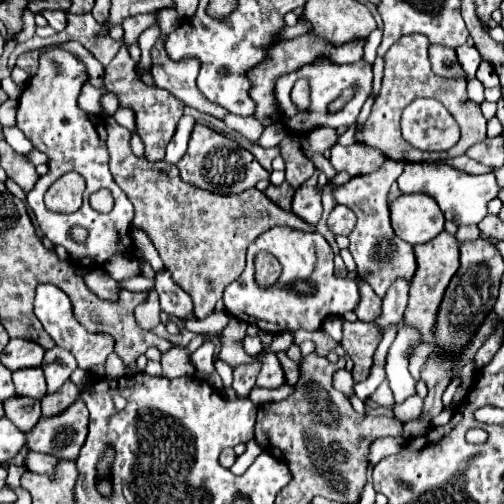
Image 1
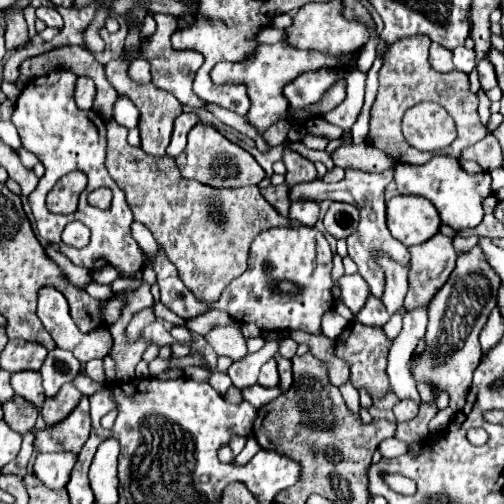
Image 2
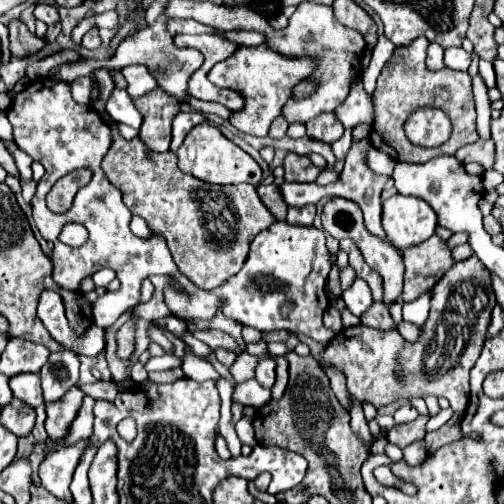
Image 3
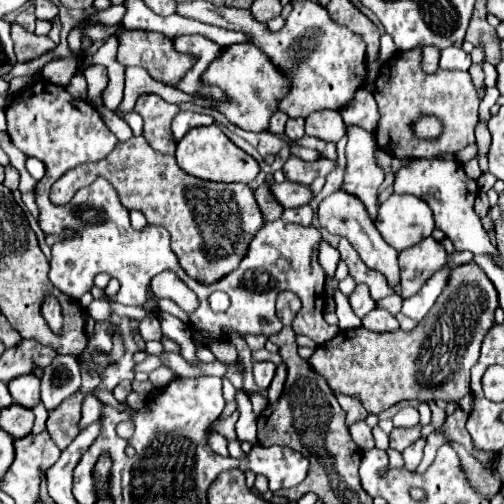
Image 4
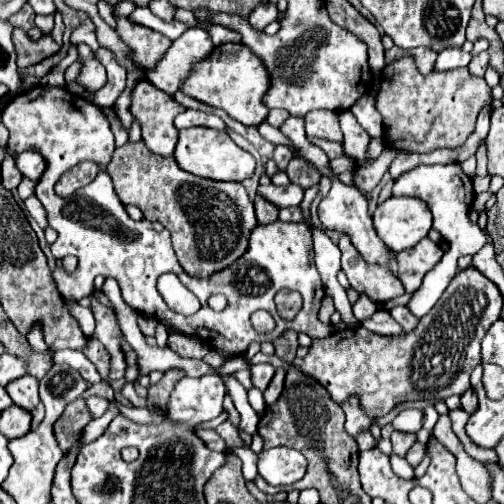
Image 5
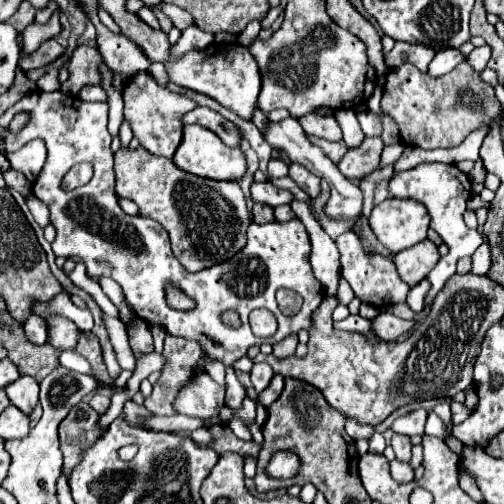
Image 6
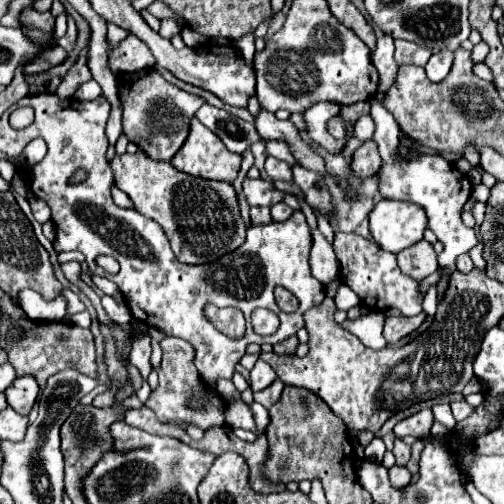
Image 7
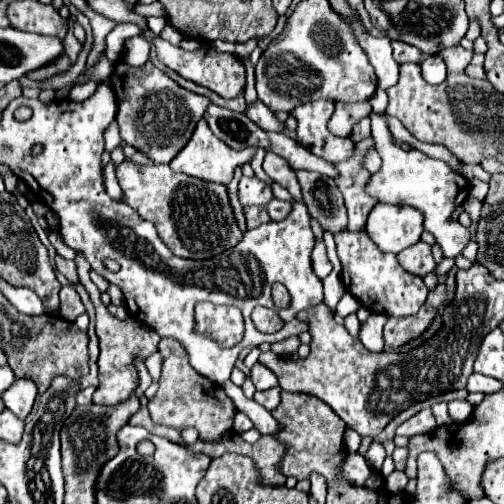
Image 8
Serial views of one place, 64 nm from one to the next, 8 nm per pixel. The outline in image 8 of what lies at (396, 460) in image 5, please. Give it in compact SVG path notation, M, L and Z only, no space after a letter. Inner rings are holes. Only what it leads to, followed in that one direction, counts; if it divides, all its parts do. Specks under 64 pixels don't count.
M394 470L394 472L386 478L386 490L388 490L390 494L402 492L402 490L406 488L406 484L408 484L406 474L404 474L404 472L398 472L398 470Z

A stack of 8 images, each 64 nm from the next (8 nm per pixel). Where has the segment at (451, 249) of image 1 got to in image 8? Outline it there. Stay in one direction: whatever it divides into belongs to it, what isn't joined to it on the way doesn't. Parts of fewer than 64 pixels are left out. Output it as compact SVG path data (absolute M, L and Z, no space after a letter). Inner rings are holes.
M418 242L406 250L402 250L398 254L398 262L400 266L416 276L426 276L428 272L432 272L436 268L432 254L430 254L430 246L424 242Z

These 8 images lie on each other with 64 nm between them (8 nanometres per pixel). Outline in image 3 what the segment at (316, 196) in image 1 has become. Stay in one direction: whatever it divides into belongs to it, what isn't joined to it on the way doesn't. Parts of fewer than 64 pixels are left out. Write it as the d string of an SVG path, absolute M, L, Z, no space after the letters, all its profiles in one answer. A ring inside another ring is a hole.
M302 206L302 208L288 208L286 222L290 224L304 224L310 226L316 216L316 206Z

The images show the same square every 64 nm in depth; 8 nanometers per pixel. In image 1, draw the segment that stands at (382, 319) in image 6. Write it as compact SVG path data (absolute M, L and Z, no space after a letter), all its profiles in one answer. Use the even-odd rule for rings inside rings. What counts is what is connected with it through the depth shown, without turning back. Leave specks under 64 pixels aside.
M360 282L360 304L356 306L354 314L358 316L358 320L362 322L376 322L376 318L380 318L382 314L382 300L372 292L372 288L366 282Z

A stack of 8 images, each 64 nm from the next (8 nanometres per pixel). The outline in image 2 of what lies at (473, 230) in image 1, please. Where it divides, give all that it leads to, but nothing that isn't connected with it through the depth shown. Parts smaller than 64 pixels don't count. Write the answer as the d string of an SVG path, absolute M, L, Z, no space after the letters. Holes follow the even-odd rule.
M470 236L470 238L454 238L454 250L458 252L458 254L464 254L464 252L468 252L468 250L472 250L476 246L476 236Z

